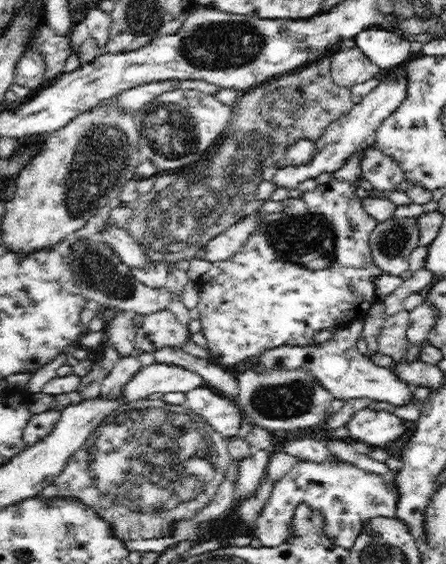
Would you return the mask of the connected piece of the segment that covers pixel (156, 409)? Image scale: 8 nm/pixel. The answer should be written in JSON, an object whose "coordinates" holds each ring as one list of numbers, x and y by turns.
{"coordinates":[[148,398,137,400,134,402,131,402,127,404,126,407,124,407,122,410,117,411,116,413,112,413,111,415,107,416,105,418,105,421,102,421,93,431,93,433,87,438,87,441,80,447,80,449,77,451,77,453,73,454,71,458,69,458,69,461,67,462,67,465,65,466,65,469,61,471,61,475,58,475,54,479,54,485,58,487,58,497,61,498,73,498,77,499,81,503,83,503,87,507,93,508,97,512,97,516,101,518,101,520,107,521,107,524,113,529,113,534,117,539,119,539,121,542,130,541,130,540,139,540,139,539,161,539,161,537,171,537,173,535,173,531,175,531,175,523,179,523,181,520,187,520,187,519,193,519,195,515,197,515,198,511,201,511,205,506,207,506,207,503,215,497,215,493,217,493,217,489,219,489,219,485,221,485,221,481,225,479,225,473,227,473,227,469,229,469,229,462,232,460,232,457,230,456,229,452,227,452,227,439,223,437,220,433,217,433,203,418,199,417,199,415,194,414,193,411,189,409,189,407,185,407,184,404,182,405,172,405,169,403,166,403,165,401,159,399,151,400]]}

